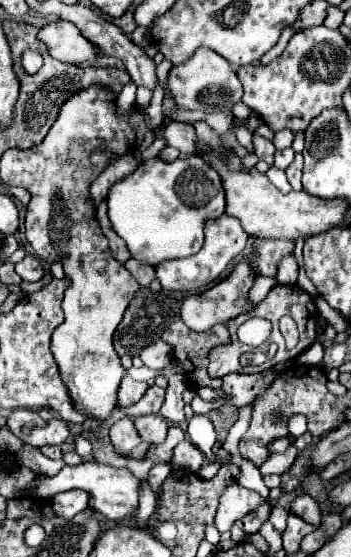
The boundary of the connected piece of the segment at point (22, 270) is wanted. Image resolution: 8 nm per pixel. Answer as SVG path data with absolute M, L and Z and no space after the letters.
M26 255L24 261L20 261L16 265L16 273L24 279L24 281L38 281L44 277L44 267L40 263L40 259L32 257L32 255Z

